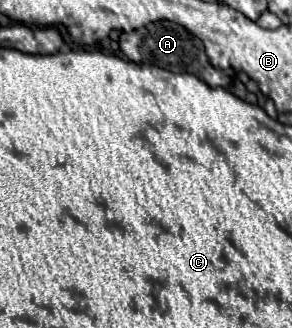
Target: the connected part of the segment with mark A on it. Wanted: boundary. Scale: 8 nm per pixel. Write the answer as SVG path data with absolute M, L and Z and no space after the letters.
M153 22L149 26L143 26L139 30L133 32L121 32L121 48L123 52L129 56L129 60L133 62L143 62L143 64L153 64L171 72L189 72L199 76L203 82L207 82L209 86L221 86L227 88L235 76L233 68L215 68L209 64L209 58L205 54L203 42L189 34L185 28L181 28L179 24L173 22Z

